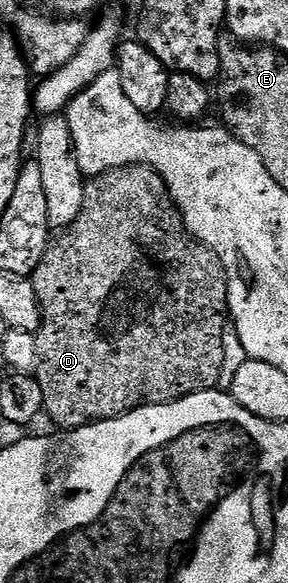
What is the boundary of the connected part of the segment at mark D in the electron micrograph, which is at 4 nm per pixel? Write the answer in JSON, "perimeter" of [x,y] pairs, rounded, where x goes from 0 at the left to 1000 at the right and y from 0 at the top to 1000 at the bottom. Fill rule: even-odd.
{"perimeter":[[[427,285],[406,292],[372,292],[361,298],[330,300],[295,317],[292,322],[292,348],[285,350],[285,364],[271,364],[271,370],[247,384],[219,396],[222,401],[208,410],[184,413],[170,420],[167,429],[146,439],[146,446],[132,453],[132,460],[104,472],[118,487],[118,501],[132,508],[132,521],[139,523],[139,563],[122,568],[125,588],[132,590],[132,624],[125,626],[122,648],[132,659],[146,659],[146,686],[153,688],[153,710],[170,717],[188,729],[208,731],[212,739],[233,741],[267,738],[278,731],[313,731],[323,724],[365,724],[385,717],[420,717],[431,710],[448,710],[458,703],[479,702],[486,696],[549,696],[576,690],[611,690],[625,683],[642,683],[663,676],[684,676],[705,669],[747,669],[760,659],[760,645],[771,633],[774,590],[771,576],[774,564],[785,563],[799,551],[792,535],[792,468],[771,453],[771,446],[757,446],[757,439],[715,419],[701,419],[667,403],[646,391],[639,372],[625,367],[625,360],[611,353],[611,345],[590,336],[590,329],[576,322],[576,316],[563,309],[563,302],[545,292],[521,285]]]}

